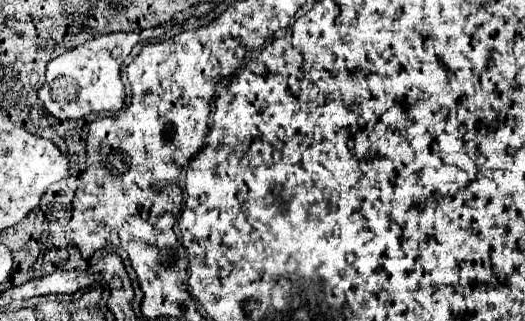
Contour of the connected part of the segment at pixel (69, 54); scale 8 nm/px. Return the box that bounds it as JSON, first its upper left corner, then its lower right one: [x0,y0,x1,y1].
[38,29,156,119]

